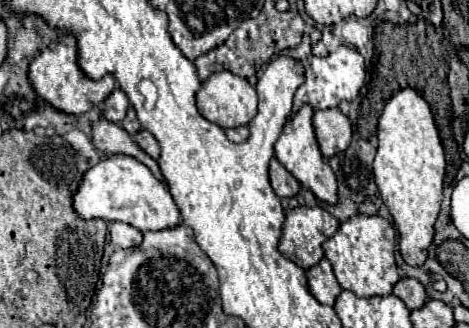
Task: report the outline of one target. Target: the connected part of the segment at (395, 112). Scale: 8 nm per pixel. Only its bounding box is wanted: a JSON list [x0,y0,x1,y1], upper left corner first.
[374,88,444,266]

